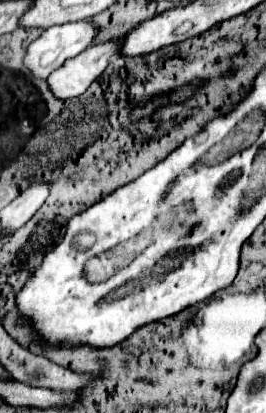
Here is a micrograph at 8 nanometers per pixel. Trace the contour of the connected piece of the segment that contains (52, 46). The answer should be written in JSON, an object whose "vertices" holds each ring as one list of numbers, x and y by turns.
{"vertices":[[74,21,48,27,30,47,26,55,26,67,34,77,46,79,66,59,76,57,94,43,98,27,92,21]]}

